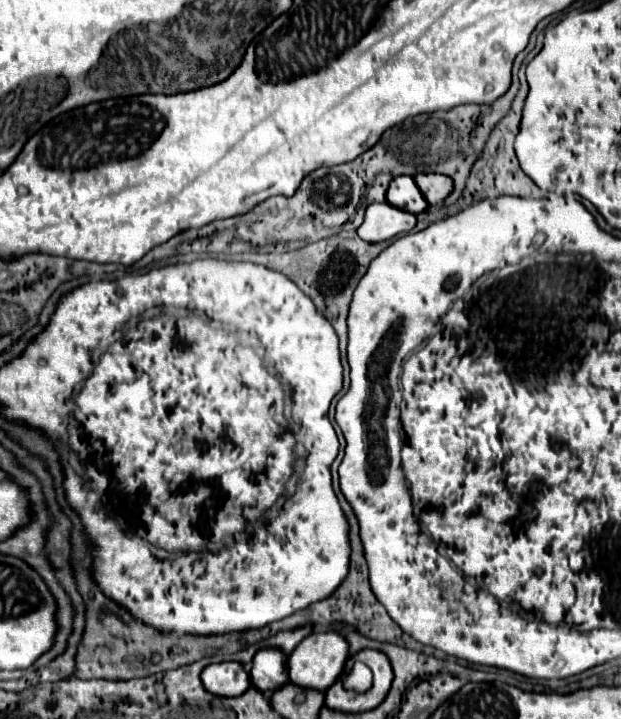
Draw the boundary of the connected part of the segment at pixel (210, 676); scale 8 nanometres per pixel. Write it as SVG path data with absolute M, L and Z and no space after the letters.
M221 662L207 666L201 672L201 682L211 694L235 698L249 688L249 674L239 662Z

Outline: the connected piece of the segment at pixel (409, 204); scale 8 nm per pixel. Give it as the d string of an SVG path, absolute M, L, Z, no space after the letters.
M411 176L393 178L387 190L387 202L411 214L419 214L429 206L425 198L421 198L421 190L417 190L415 180Z

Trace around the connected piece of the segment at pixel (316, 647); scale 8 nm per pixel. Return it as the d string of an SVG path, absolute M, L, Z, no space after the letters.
M337 632L311 634L289 654L289 682L301 688L325 692L341 676L347 658L349 658L349 646L341 634Z

